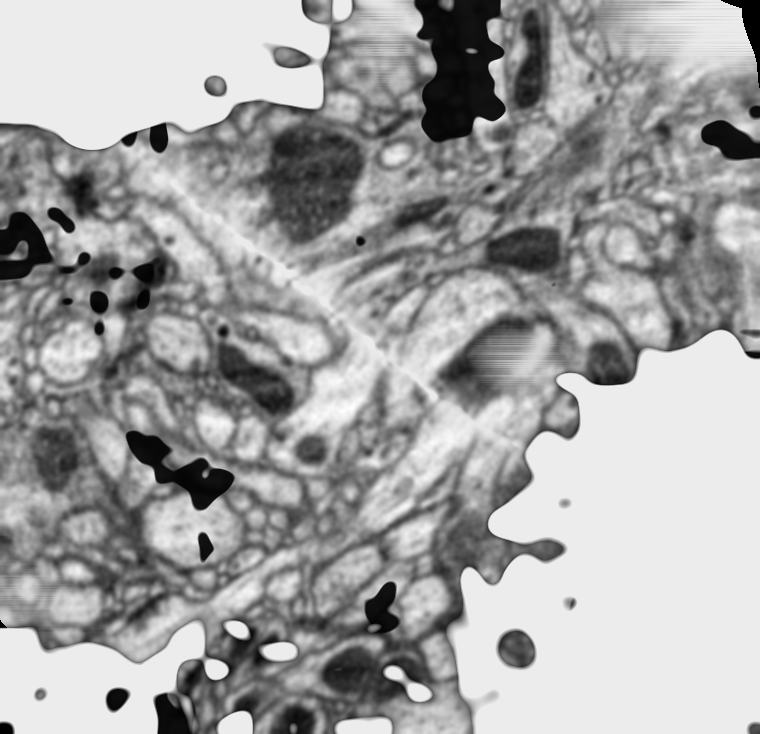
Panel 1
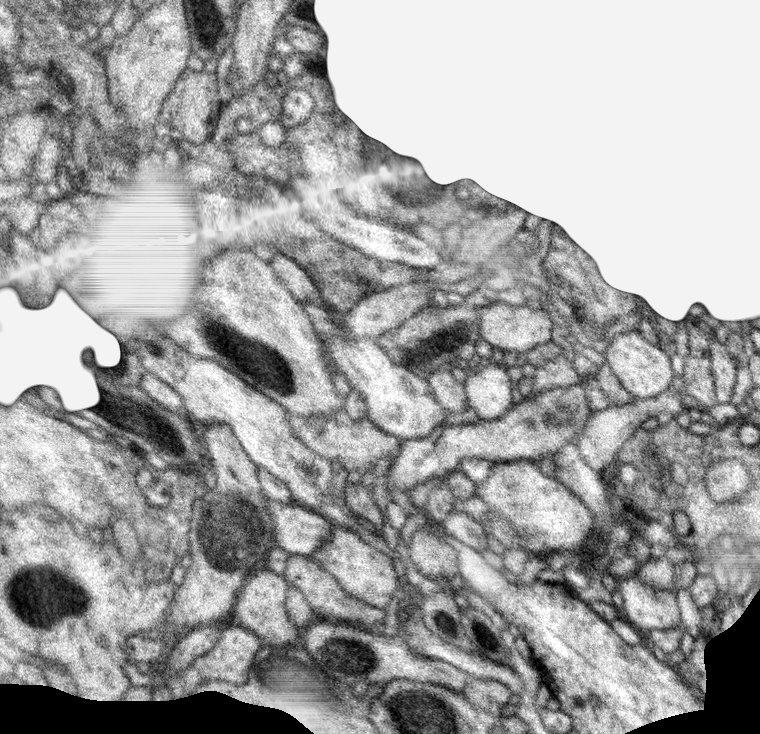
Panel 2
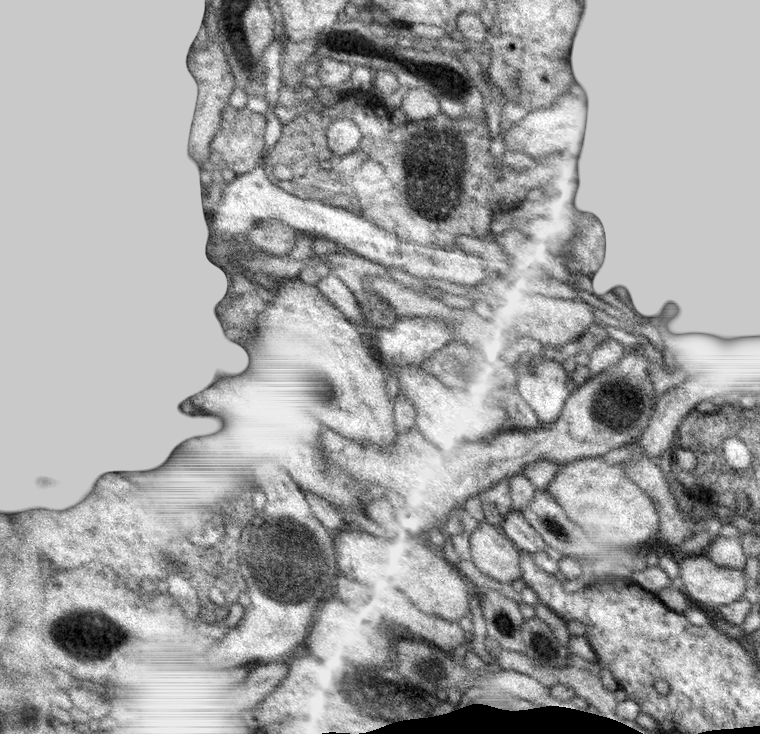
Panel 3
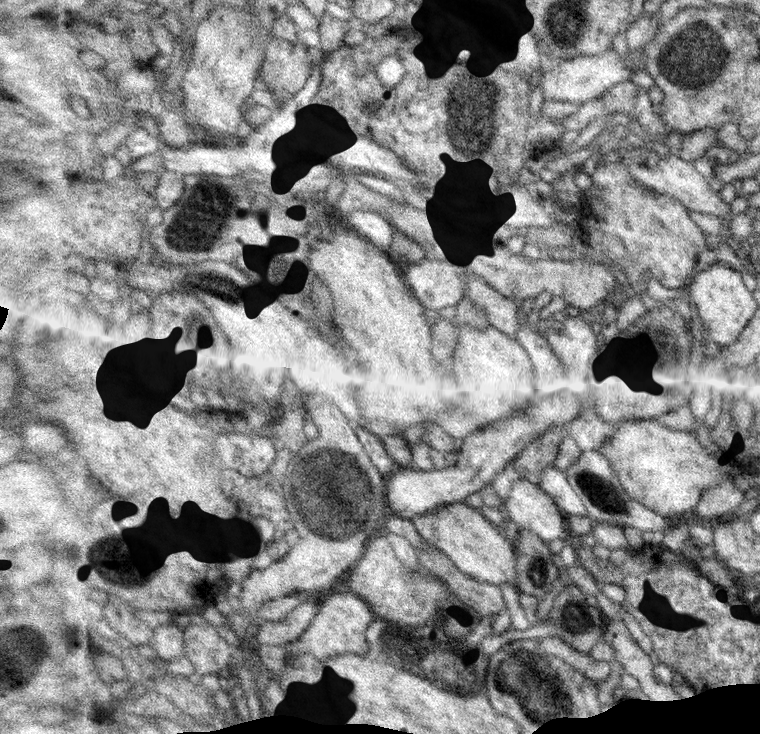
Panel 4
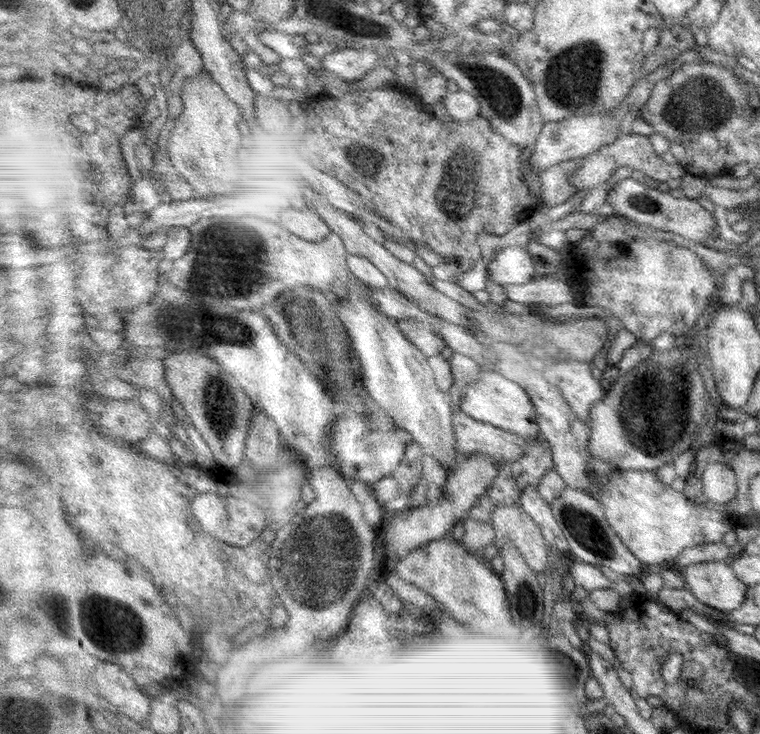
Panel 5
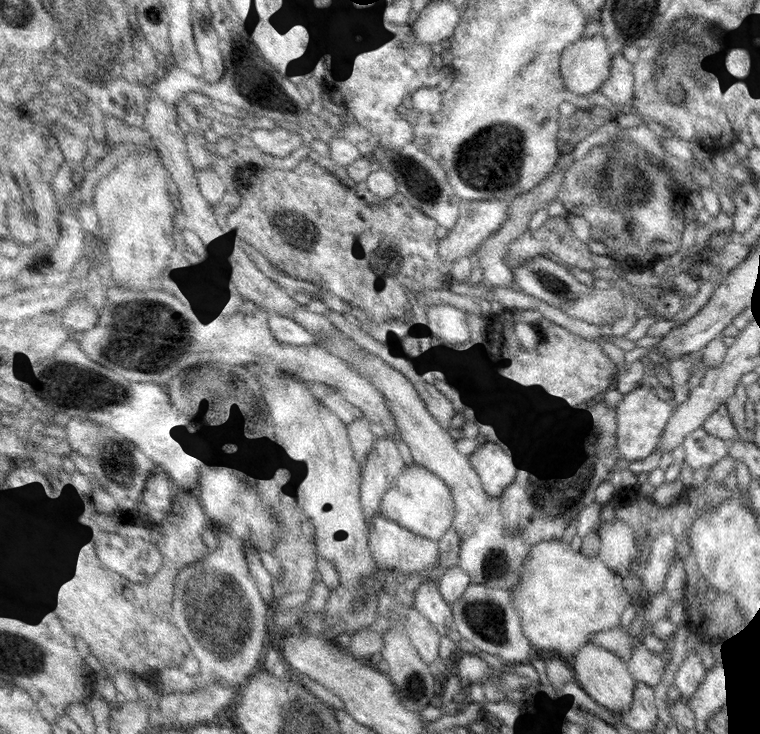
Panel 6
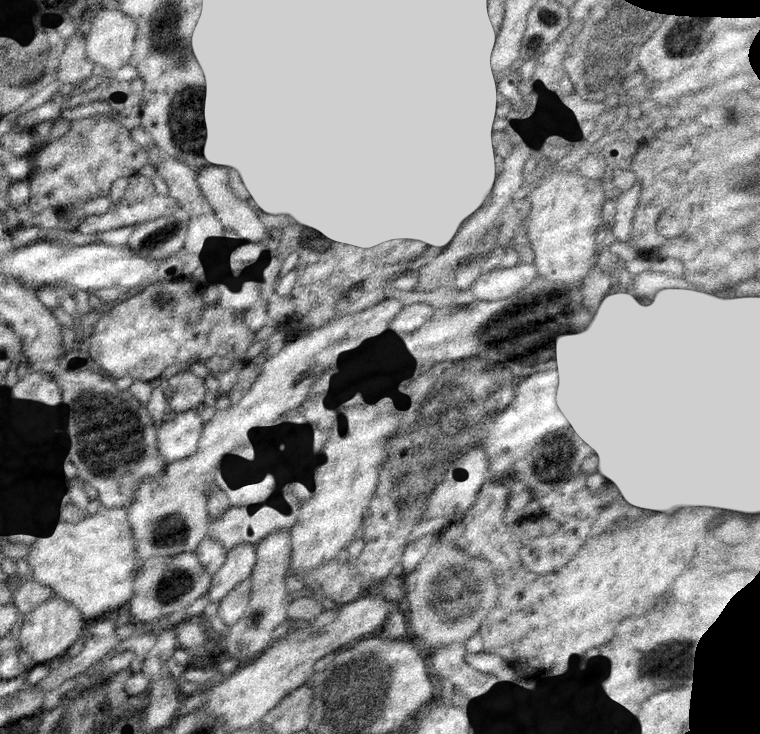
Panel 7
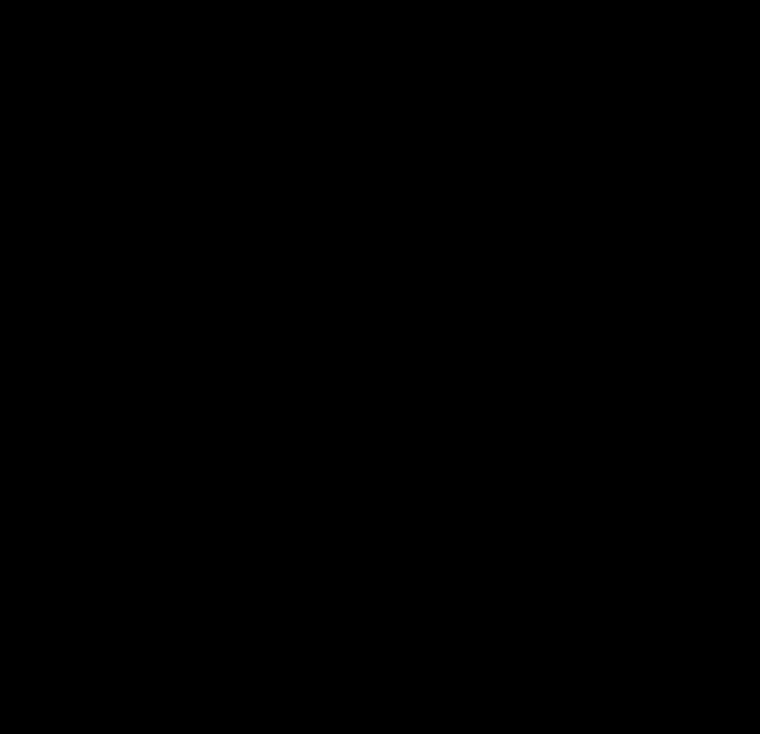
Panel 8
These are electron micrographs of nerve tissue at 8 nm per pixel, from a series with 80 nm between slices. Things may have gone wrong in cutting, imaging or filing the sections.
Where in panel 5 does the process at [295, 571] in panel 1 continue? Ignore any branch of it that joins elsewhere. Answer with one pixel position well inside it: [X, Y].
[527, 535]

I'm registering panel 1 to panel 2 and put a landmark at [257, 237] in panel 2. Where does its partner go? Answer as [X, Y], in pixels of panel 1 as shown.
[449, 266]

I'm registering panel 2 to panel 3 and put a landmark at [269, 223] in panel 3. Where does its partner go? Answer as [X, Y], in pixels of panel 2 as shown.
[206, 203]

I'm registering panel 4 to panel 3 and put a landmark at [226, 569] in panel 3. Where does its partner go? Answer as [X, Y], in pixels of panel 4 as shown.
[274, 501]

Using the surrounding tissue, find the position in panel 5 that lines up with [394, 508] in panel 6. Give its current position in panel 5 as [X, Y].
[480, 412]

